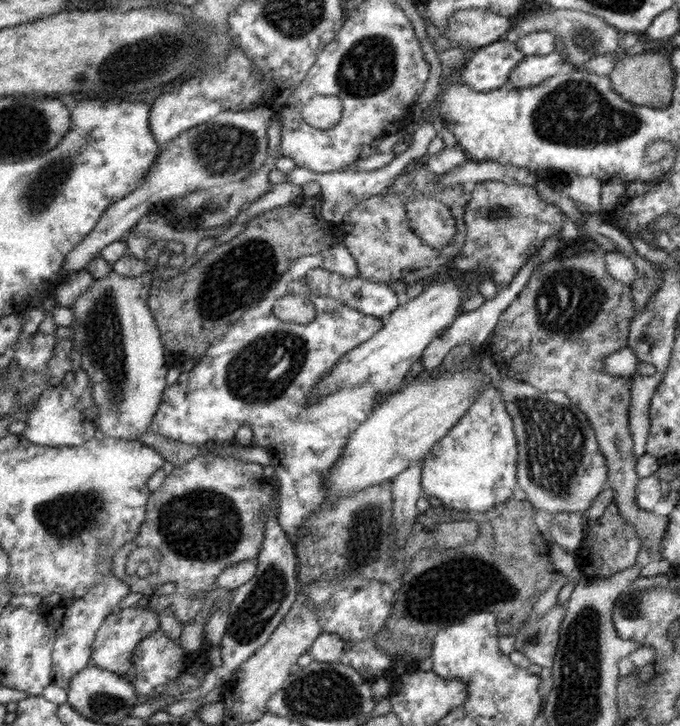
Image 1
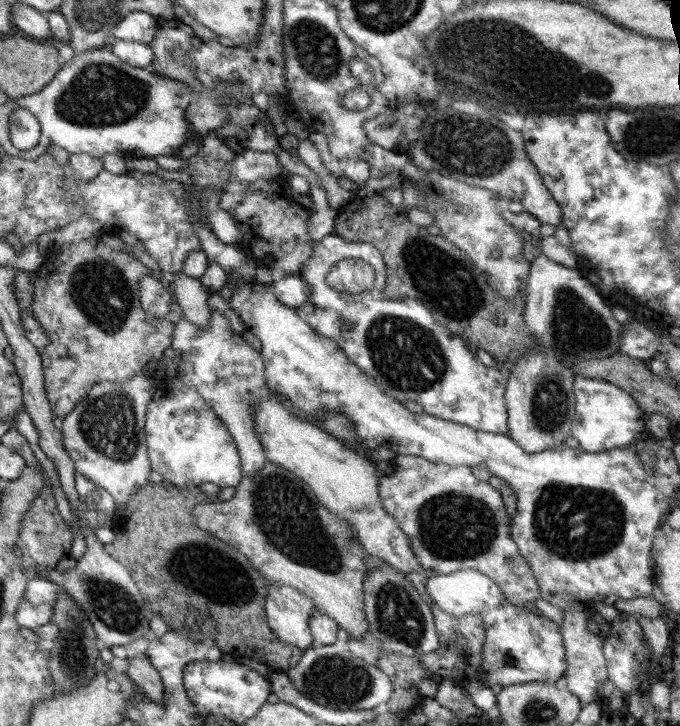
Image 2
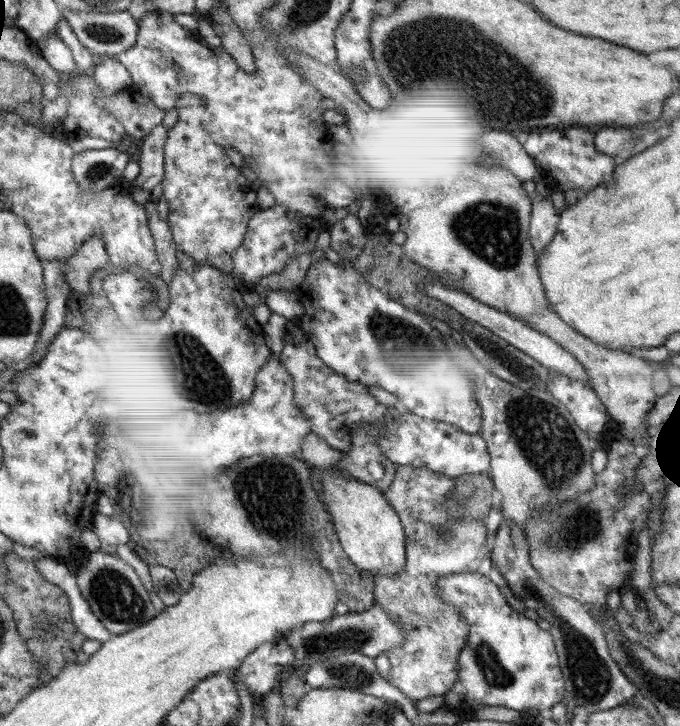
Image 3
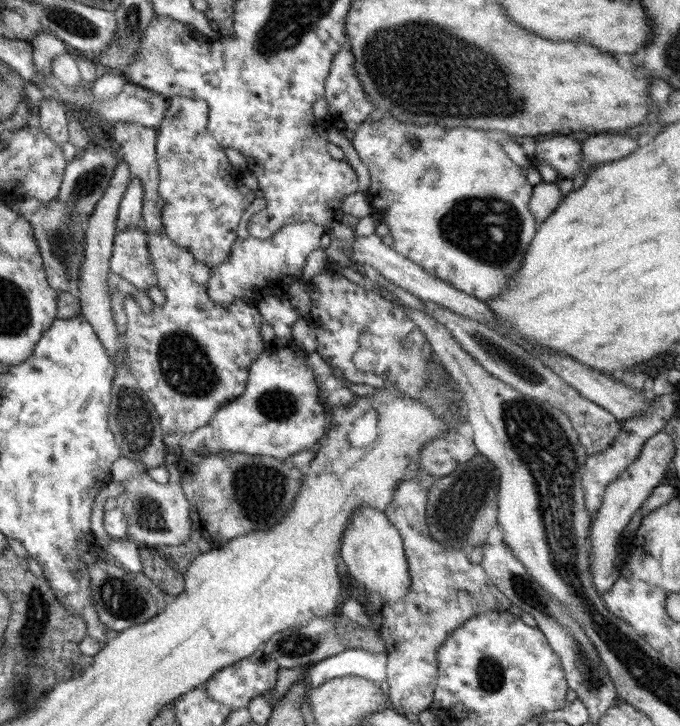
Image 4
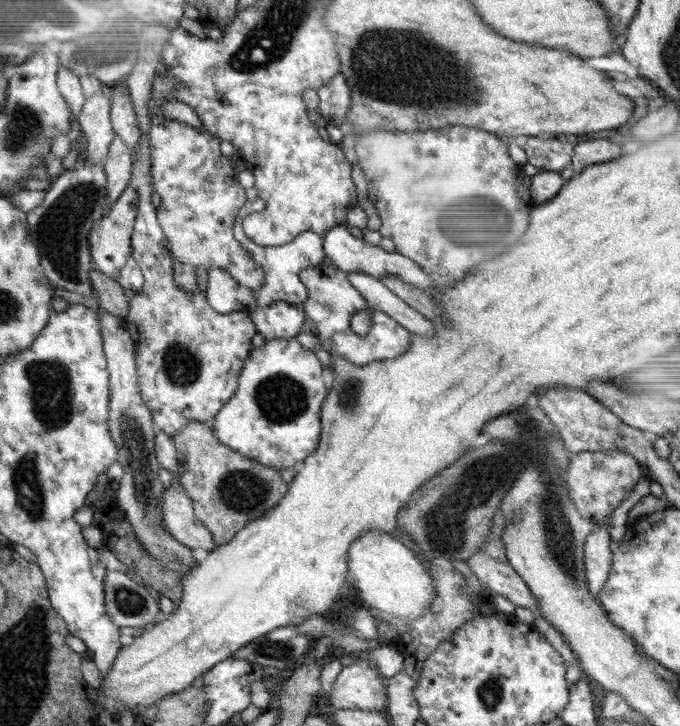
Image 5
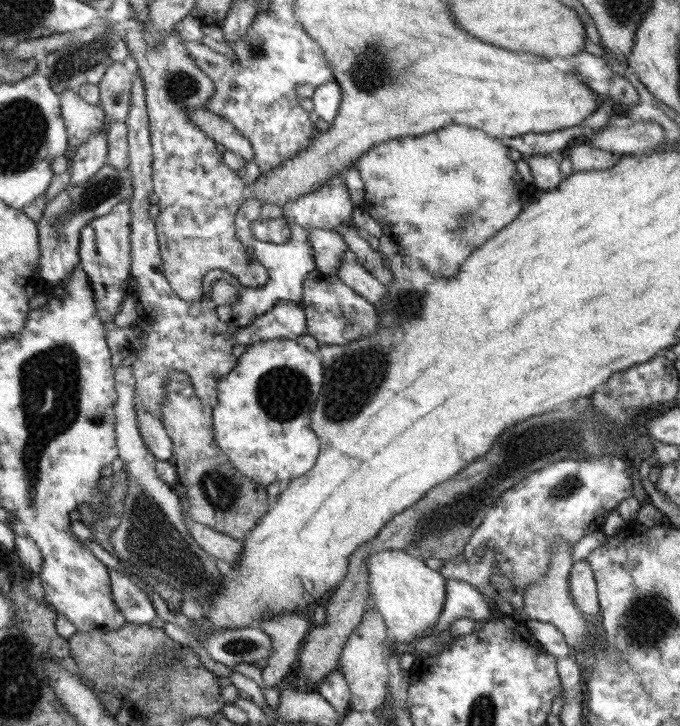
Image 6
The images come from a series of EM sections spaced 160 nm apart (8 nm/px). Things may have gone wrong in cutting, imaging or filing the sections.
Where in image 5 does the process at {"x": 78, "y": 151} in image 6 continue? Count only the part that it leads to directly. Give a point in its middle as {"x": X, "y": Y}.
{"x": 94, "y": 119}

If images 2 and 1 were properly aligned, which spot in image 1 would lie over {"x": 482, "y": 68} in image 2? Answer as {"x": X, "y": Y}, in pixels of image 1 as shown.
{"x": 198, "y": 73}

